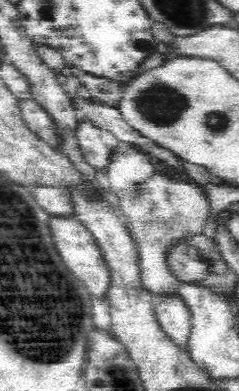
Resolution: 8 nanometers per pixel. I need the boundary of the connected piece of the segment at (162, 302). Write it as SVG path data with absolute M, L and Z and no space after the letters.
M177 290L157 294L154 306L155 316L168 337L186 346L191 331L191 311Z

